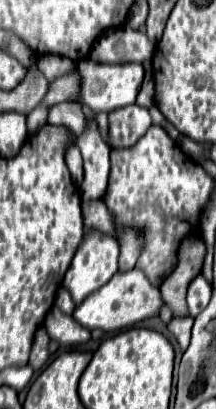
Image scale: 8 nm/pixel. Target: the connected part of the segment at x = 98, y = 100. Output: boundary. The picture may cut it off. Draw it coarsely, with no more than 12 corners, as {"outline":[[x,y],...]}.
{"outline":[[77,63],[81,103],[111,113],[131,105],[143,83],[139,63]]}

